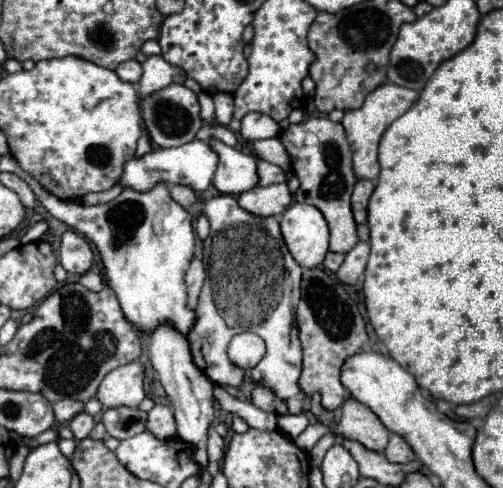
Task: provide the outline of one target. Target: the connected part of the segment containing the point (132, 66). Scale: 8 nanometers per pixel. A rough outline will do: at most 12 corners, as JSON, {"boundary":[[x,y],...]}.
{"boundary":[[126,60],[116,74],[130,84],[142,76],[142,66],[136,60]]}

